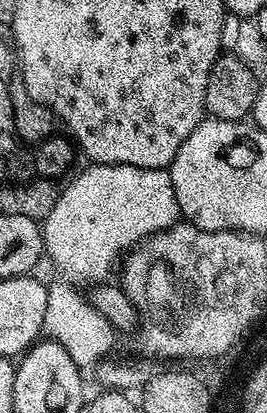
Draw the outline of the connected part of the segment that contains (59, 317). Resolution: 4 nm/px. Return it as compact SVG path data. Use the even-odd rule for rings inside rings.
M99 165L89 166L91 169L83 171L79 177L74 177L66 185L66 190L61 190L56 199L56 207L41 222L42 243L45 256L50 257L52 264L58 268L58 273L66 281L58 281L49 286L47 306L44 312L42 333L53 344L61 345L64 351L72 357L79 370L86 371L98 364L103 357L111 356L116 330L110 321L96 307L90 304L85 296L82 297L70 285L86 285L94 287L105 282L110 273L110 268L119 264L120 258L127 251L134 248L138 242L153 233L164 231L172 227L180 217L176 203L176 191L172 187L169 168L141 169L131 165Z

